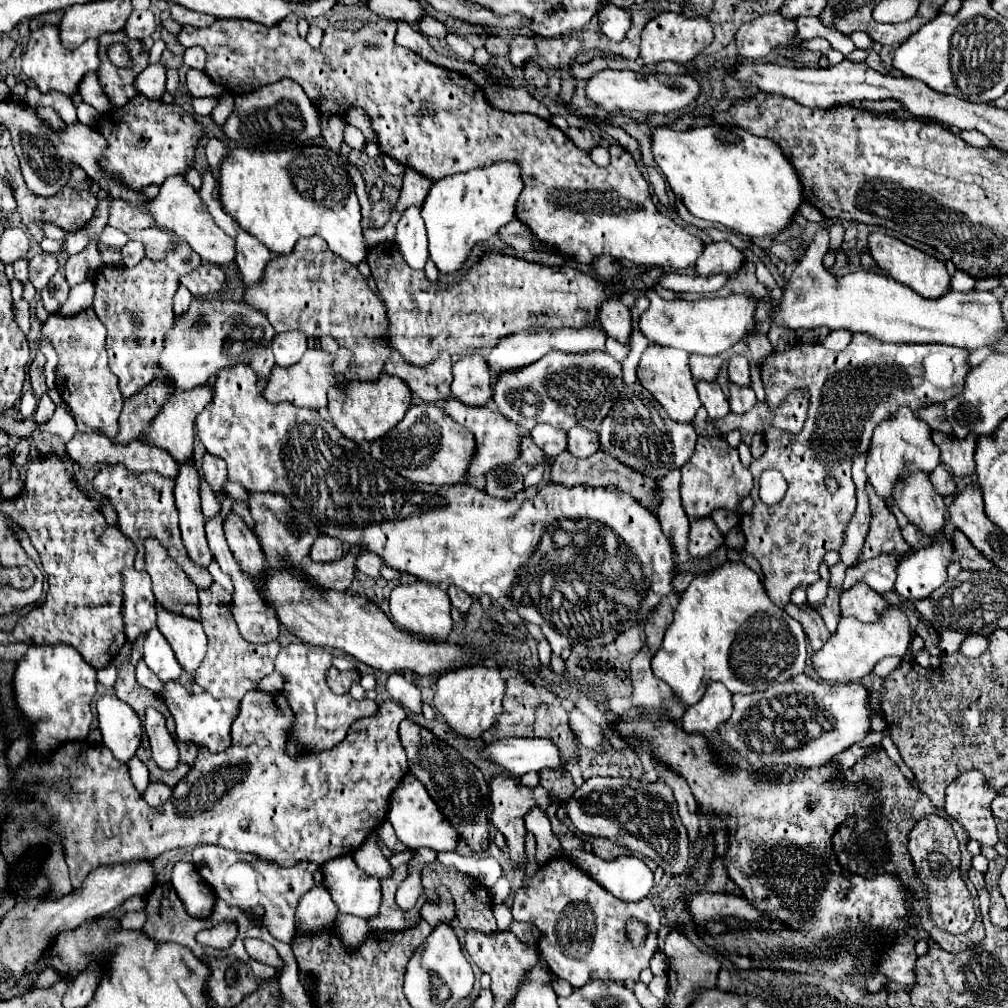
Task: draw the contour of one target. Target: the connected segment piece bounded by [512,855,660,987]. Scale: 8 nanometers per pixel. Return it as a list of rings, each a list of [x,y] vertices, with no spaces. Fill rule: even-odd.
[[[565,855],[550,859],[518,889],[512,915],[516,921],[530,921],[544,933],[538,943],[540,957],[548,963],[554,977],[566,979],[572,987],[582,987],[588,979],[612,979],[618,983],[626,979],[636,981],[640,971],[648,967],[650,957],[658,951],[660,915],[652,901],[646,897],[640,901],[616,899]],[[628,917],[640,917],[650,925],[650,937],[646,941],[650,949],[642,949],[640,953],[628,949],[624,937],[624,923]]]

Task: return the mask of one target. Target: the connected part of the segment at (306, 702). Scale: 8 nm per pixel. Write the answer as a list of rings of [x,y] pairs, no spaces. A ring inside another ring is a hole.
[[[300,641],[282,647],[276,657],[276,671],[288,679],[284,685],[284,693],[296,713],[296,723],[292,727],[292,737],[288,745],[288,751],[292,755],[304,749],[332,749],[346,737],[352,721],[374,715],[378,709],[378,705],[370,699],[356,701],[350,695],[336,695],[330,691],[330,687],[326,685],[326,673],[332,666],[332,659],[333,656],[323,648]]]

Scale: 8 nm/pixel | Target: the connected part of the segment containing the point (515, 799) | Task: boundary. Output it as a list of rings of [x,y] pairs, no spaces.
[[[494,773],[492,781],[490,781],[490,801],[492,801],[492,813],[490,813],[490,821],[492,825],[506,837],[506,843],[510,847],[510,855],[514,863],[520,863],[522,855],[524,855],[524,815],[532,809],[538,807],[542,811],[548,809],[548,805],[552,805],[556,801],[556,797],[546,791],[542,785],[536,787],[526,787],[522,783],[518,783],[516,779],[512,779],[506,773]]]

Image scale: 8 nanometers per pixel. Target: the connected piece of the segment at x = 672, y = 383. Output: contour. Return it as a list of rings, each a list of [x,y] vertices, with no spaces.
[[[648,345],[646,351],[642,353],[640,365],[638,365],[638,379],[644,389],[648,389],[654,399],[666,409],[666,413],[680,423],[690,423],[702,405],[696,393],[694,379],[690,375],[690,365],[688,365],[690,355],[684,353],[682,349],[672,349],[672,347],[660,347],[660,345]]]

